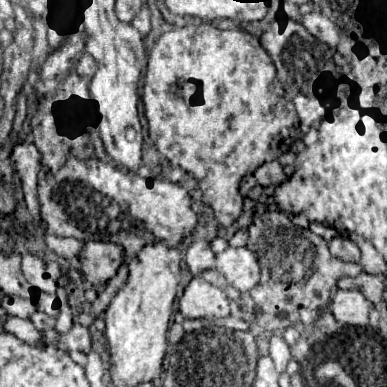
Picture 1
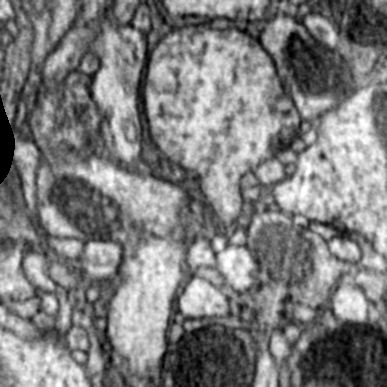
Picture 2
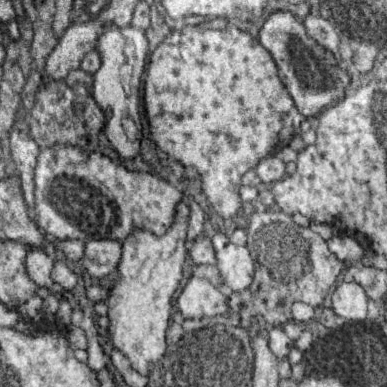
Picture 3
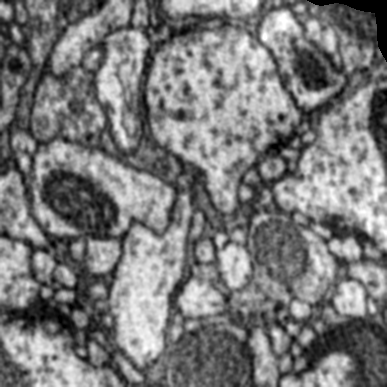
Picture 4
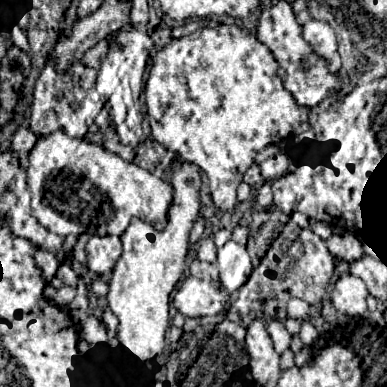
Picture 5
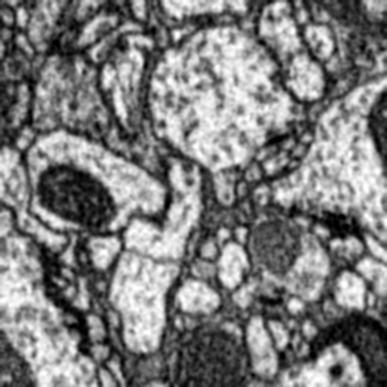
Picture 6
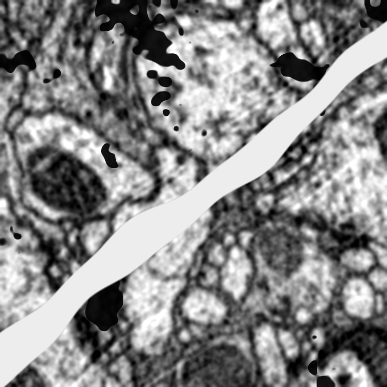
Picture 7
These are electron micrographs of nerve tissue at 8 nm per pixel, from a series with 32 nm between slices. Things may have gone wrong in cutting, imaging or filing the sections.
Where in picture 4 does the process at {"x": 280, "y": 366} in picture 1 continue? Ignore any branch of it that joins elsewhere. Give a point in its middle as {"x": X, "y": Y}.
{"x": 281, "y": 342}

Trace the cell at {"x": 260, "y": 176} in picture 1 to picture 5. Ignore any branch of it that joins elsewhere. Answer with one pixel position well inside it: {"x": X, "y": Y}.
{"x": 272, "y": 169}

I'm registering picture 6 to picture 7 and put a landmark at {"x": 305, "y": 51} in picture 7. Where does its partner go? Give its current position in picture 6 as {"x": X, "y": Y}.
{"x": 310, "y": 58}

